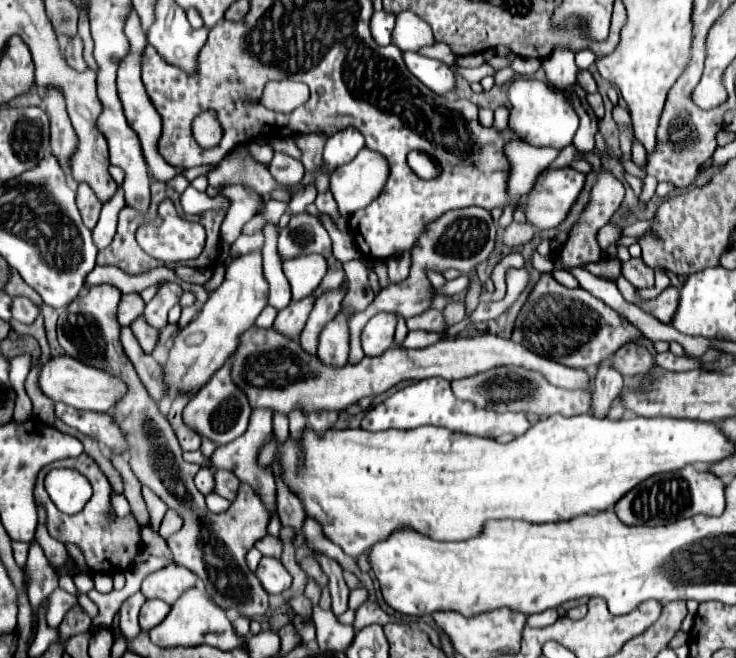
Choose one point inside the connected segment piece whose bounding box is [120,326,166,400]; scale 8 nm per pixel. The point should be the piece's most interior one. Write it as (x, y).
(149, 370)

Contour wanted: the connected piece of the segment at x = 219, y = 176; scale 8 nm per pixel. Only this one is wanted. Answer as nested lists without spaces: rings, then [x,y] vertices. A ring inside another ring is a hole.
[[[228,154],[214,172],[208,174],[210,186],[232,186],[232,184],[250,184],[258,194],[268,196],[276,188],[276,180],[270,176],[264,164],[258,164],[252,156],[242,158]]]

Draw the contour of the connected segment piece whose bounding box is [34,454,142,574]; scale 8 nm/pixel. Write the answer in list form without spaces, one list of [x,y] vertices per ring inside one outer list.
[[[82,454],[78,458],[74,458],[74,468],[84,474],[90,482],[92,482],[92,488],[94,488],[94,498],[92,498],[92,510],[82,510],[80,514],[62,514],[54,504],[52,500],[48,498],[46,490],[44,490],[44,476],[48,474],[48,470],[52,468],[58,468],[58,466],[70,466],[72,460],[58,460],[54,464],[48,464],[46,468],[42,468],[42,472],[38,474],[38,482],[36,482],[36,488],[34,488],[34,496],[36,500],[44,506],[46,510],[46,526],[48,526],[48,532],[52,538],[60,540],[60,542],[74,542],[82,548],[84,556],[86,556],[86,562],[88,566],[94,570],[94,572],[122,572],[126,570],[134,558],[140,554],[142,550],[142,538],[140,538],[140,530],[142,526],[138,524],[138,520],[134,518],[130,513],[124,518],[120,516],[108,516],[106,512],[112,510],[112,504],[110,504],[110,482],[106,480],[106,476],[102,474],[102,470],[98,468],[98,464],[88,456],[88,454]]]

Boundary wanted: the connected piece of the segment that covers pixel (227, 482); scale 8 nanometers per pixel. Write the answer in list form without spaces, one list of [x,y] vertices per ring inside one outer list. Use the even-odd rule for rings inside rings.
[[[216,470],[214,472],[214,478],[216,478],[216,494],[224,496],[226,500],[234,502],[236,496],[238,496],[238,488],[240,488],[240,480],[232,474],[232,472],[226,472],[226,470]]]

